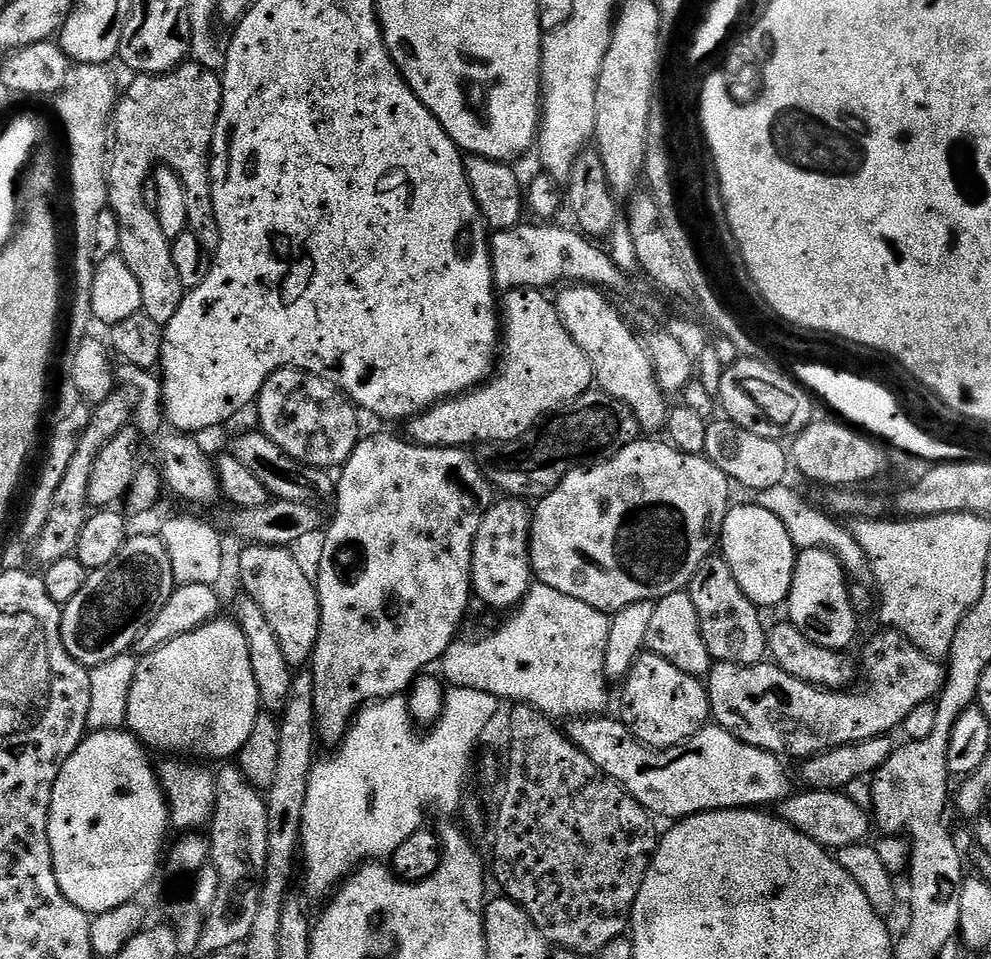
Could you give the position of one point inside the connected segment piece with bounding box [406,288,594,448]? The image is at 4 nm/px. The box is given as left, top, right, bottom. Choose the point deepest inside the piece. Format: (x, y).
(540, 368)

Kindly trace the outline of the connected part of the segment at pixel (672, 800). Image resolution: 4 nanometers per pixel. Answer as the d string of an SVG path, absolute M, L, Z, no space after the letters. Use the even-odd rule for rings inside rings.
M601 714L591 718L572 718L567 721L566 735L569 740L598 766L598 770L621 784L637 802L651 812L653 817L665 816L668 822L679 822L699 812L713 812L727 808L763 809L764 804L777 805L794 791L792 776L788 773L785 761L774 752L767 752L758 746L742 743L734 734L719 726L705 726L693 736L669 748L650 748L643 744L619 718Z

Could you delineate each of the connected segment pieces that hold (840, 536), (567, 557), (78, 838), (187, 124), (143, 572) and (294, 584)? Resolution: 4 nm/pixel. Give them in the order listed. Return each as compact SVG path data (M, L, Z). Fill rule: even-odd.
M787 483L774 486L770 490L762 490L755 493L754 502L760 507L770 510L786 526L786 531L790 534L790 540L797 550L805 548L821 548L834 556L836 561L844 568L844 575L852 584L873 583L872 568L868 565L864 551L858 542L853 538L851 531L847 527L842 528L827 511L815 508L808 500L803 500L794 489L788 488Z
M638 438L630 446L620 449L606 460L601 460L599 464L574 469L570 474L566 474L566 478L562 478L562 482L553 492L540 499L532 513L532 533L529 540L532 571L539 583L554 586L558 594L570 594L570 598L578 598L578 602L586 602L586 606L594 606L594 610L609 614L631 604L655 602L687 589L694 570L698 570L700 563L713 551L718 529L730 507L730 481L726 474L722 474L722 470L718 470L718 466L710 463L707 456L691 456L673 448L671 443L663 443L659 444L656 438Z
M118 728L92 730L70 754L54 782L50 802L50 850L54 874L62 894L83 912L95 914L131 904L155 876L166 848L164 835L170 832L168 800L160 788L157 769L148 761L149 753L131 731Z
M185 62L172 71L158 76L137 75L136 80L128 89L123 89L119 97L115 120L110 128L110 155L106 160L108 174L108 207L117 216L120 231L119 255L124 257L126 266L138 278L138 286L142 286L142 310L154 322L165 325L174 318L180 303L184 301L186 289L178 279L178 270L174 266L172 242L162 234L162 226L158 226L155 211L146 206L142 198L142 190L149 183L150 177L157 166L167 166L174 169L181 167L180 160L188 164L199 156L207 157L212 151L212 139L218 122L218 114L222 106L222 90L224 81L215 76L212 68L204 68L195 62Z
M129 535L122 550L118 550L118 554L114 554L114 558L106 562L106 566L91 569L82 590L78 590L78 594L74 594L74 598L70 598L70 602L63 605L60 633L66 650L89 670L102 666L102 662L110 662L110 658L118 658L127 653L177 586L174 570L170 566L170 554L166 554L166 546L161 542L159 535Z
M254 544L243 549L240 556L240 584L243 595L254 598L266 614L266 622L274 629L274 638L282 646L286 662L293 666L304 666L312 659L318 642L320 629L320 599L311 575L304 573L296 561L295 551L275 548L269 544Z

